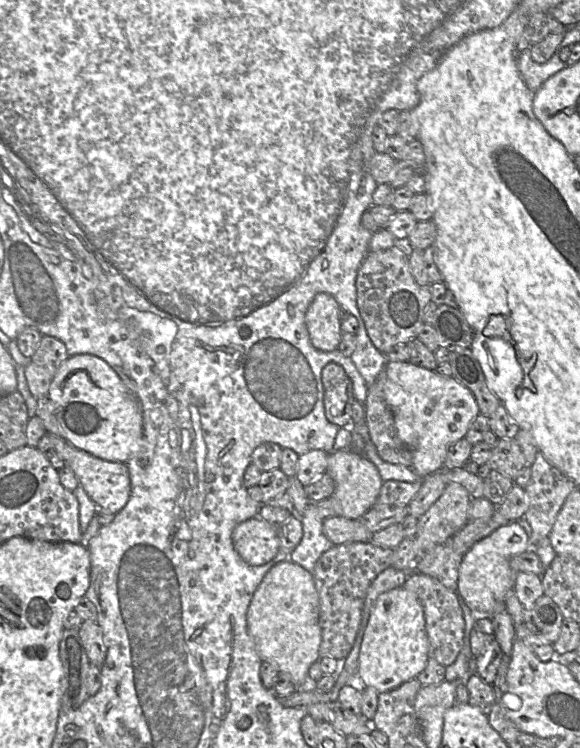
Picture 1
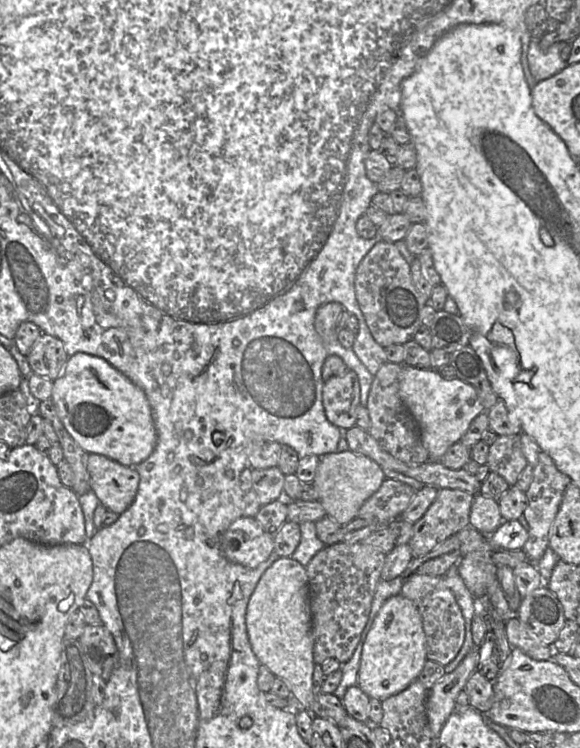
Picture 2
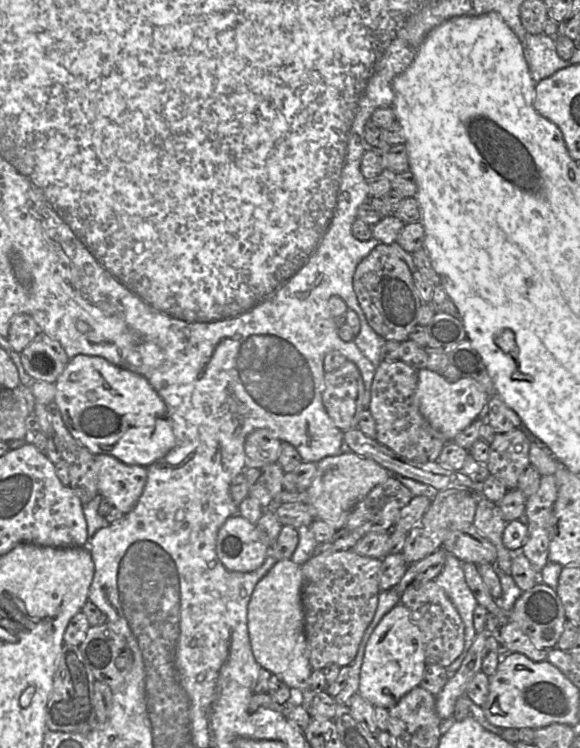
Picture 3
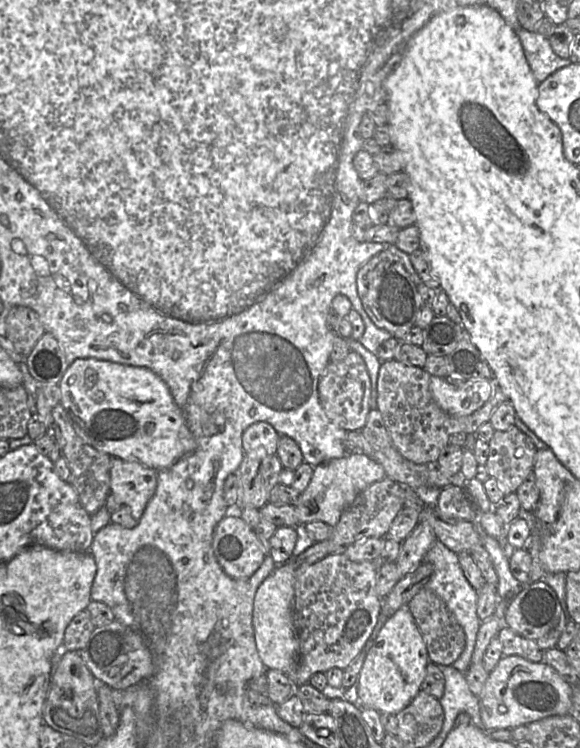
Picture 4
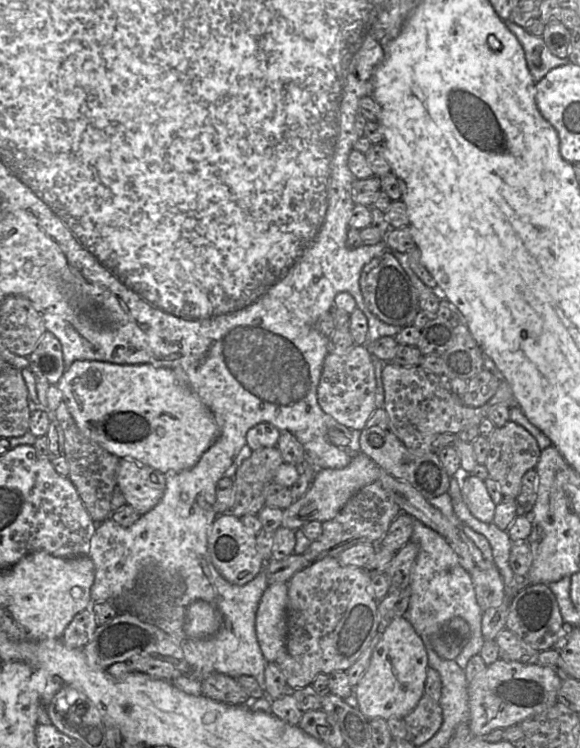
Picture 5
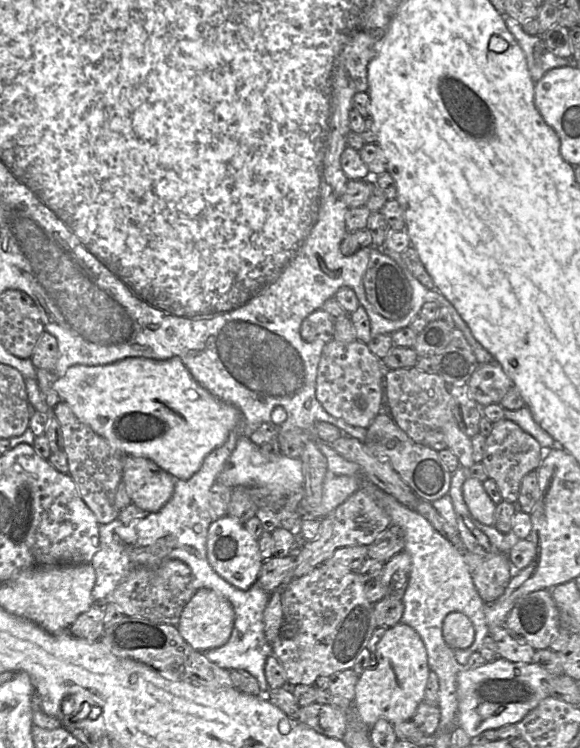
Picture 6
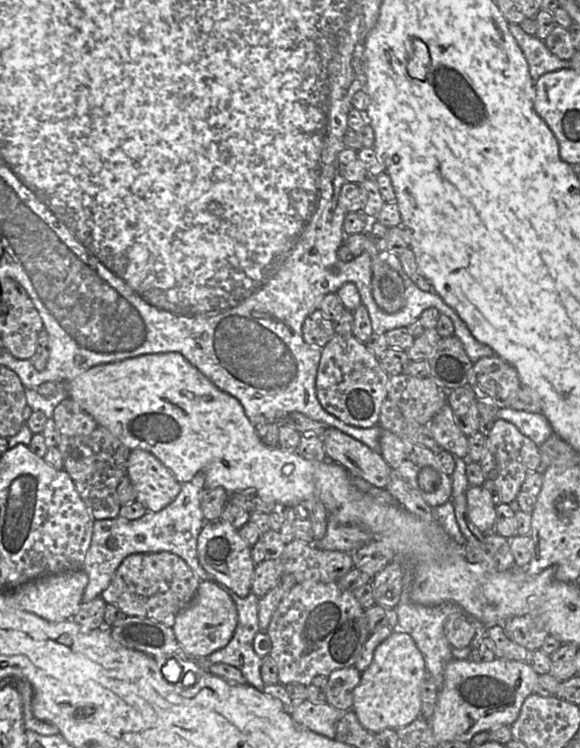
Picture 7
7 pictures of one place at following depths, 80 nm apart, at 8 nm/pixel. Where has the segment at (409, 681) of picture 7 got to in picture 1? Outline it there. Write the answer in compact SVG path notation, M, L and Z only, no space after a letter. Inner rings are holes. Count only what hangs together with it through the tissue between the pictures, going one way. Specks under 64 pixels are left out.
M403 586L382 593L374 603L360 647L358 675L364 687L373 687L378 693L395 689L416 678L427 666L429 639L424 609L417 596Z

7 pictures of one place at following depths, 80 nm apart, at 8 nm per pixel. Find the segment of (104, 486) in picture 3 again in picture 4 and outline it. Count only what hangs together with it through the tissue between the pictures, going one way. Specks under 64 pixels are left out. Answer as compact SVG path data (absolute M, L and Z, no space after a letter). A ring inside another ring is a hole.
M111 457L111 493L130 508L132 516L139 521L153 498L158 485L158 471L137 461Z

